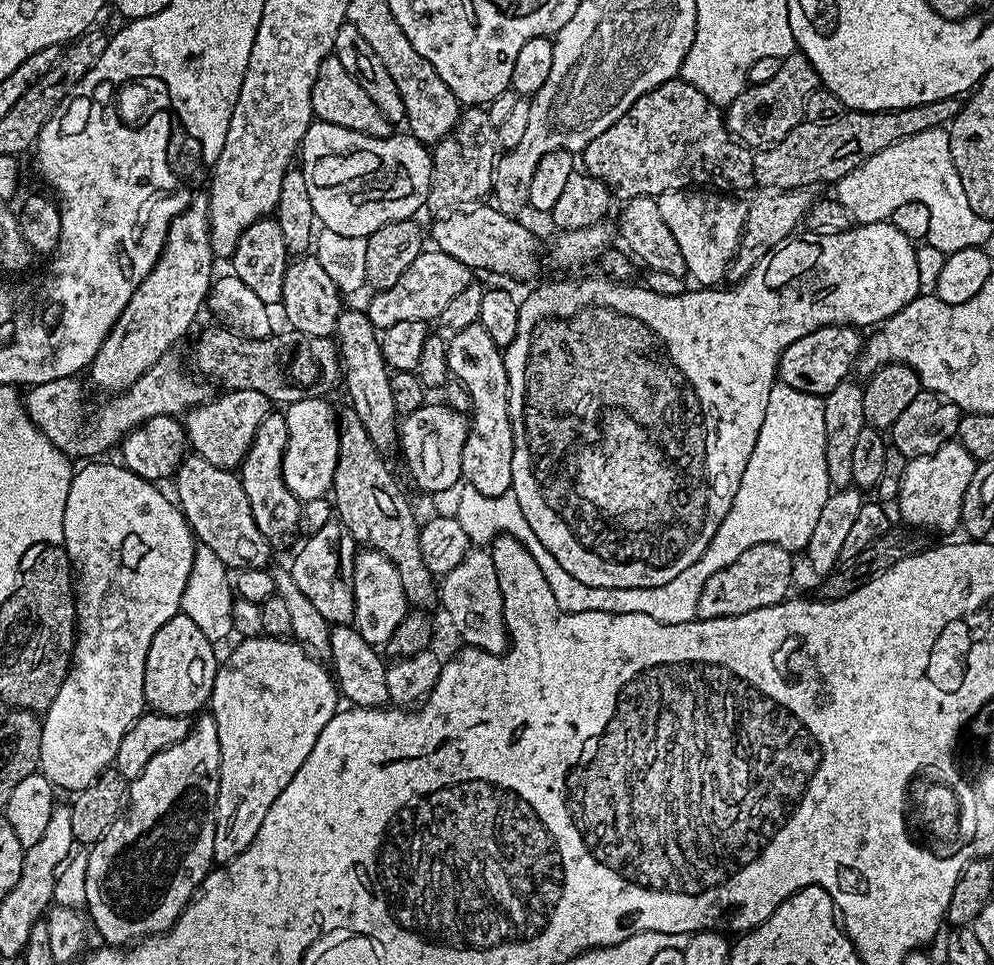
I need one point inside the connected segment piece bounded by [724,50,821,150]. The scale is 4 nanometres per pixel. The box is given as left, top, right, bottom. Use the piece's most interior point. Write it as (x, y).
(763, 114)

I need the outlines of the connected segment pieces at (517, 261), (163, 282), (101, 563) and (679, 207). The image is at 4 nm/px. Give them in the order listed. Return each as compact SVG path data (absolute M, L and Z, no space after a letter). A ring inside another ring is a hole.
M472 206L441 215L440 220L430 228L430 236L436 239L435 247L450 258L462 262L469 270L485 268L500 276L528 276L535 266L536 236L528 232L524 224L511 220L507 211L485 206ZM504 211L504 212L499 212Z
M189 206L181 216L172 219L172 225L168 227L168 237L164 242L164 249L158 262L150 270L147 278L140 283L138 290L134 290L126 310L122 310L118 322L114 322L98 354L92 359L90 365L92 380L104 391L104 394L123 392L133 384L146 369L171 349L168 347L195 322L200 307L201 310L205 307L209 289L214 281L214 273L212 274L214 257L208 233L208 213L203 207L196 207Z
M88 462L85 468L77 467L72 477L72 485L66 498L64 507L64 543L62 547L68 551L72 563L74 577L74 595L76 597L76 646L72 649L72 666L68 670L68 677L62 682L62 690L58 690L58 698L43 713L42 746L40 747L39 771L51 782L53 789L65 788L69 794L81 792L92 785L98 777L104 775L116 763L118 746L122 738L126 738L126 730L134 726L140 716L145 715L144 702L144 671L146 670L146 654L150 650L150 642L154 642L154 634L170 622L180 612L182 594L186 590L186 582L190 578L192 558L194 555L193 532L179 507L173 501L168 501L159 492L157 485L150 480L143 480L130 469L116 464L100 464L104 462Z
M681 190L678 192L663 192L656 197L658 210L662 210L662 219L666 226L670 226L670 234L674 234L678 247L682 249L682 258L686 258L687 275L693 276L700 286L716 286L719 280L725 279L725 272L731 262L736 247L739 246L740 236L743 234L744 219L747 218L747 207L741 205L739 199L728 194L721 194L715 190Z

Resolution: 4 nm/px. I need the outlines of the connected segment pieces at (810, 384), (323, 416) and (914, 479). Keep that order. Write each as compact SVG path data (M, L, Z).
M827 324L802 338L798 342L790 342L788 348L782 350L778 365L779 383L794 386L794 390L802 390L806 394L825 397L843 380L853 375L860 358L862 336L855 327L848 324Z
M311 396L302 402L287 405L284 412L288 441L282 458L282 478L286 482L286 490L301 502L327 497L334 482L340 429L337 413L334 408L332 412L326 401L319 396Z
M959 442L943 444L932 455L908 460L896 499L901 518L909 527L918 530L957 531L960 528L962 498L966 498L966 486L970 486L970 478L974 478L977 463Z

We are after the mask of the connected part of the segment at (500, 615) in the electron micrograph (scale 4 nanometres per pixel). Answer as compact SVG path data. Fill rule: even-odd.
M469 550L466 558L454 566L438 584L438 604L452 619L458 635L469 648L501 653L509 647L508 627L504 621L502 590L498 590L498 570L488 550Z

